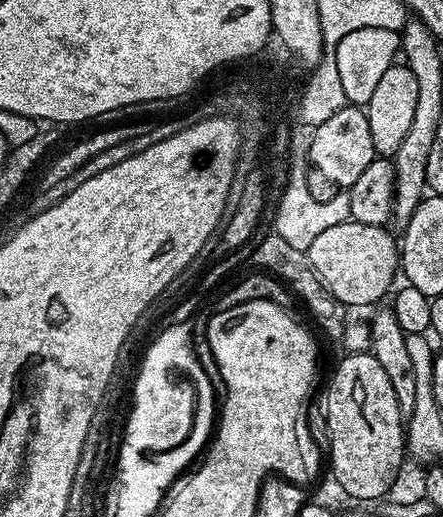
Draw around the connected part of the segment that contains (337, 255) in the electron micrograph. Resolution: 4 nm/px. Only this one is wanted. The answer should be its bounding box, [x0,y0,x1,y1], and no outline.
[306,221,401,308]

